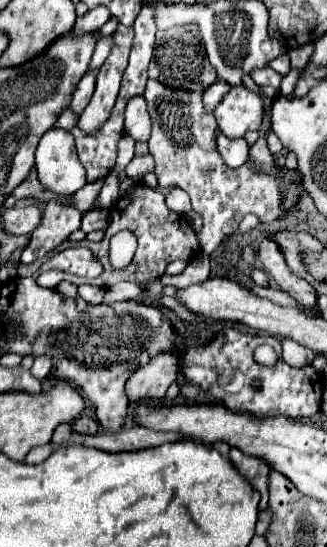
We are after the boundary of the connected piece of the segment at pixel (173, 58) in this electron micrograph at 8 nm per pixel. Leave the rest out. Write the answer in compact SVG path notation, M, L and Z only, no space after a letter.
M173 27L157 33L153 59L149 65L149 79L161 81L167 87L175 87L183 91L199 91L199 93L215 83L217 73L207 59L205 45L201 41L197 27Z

